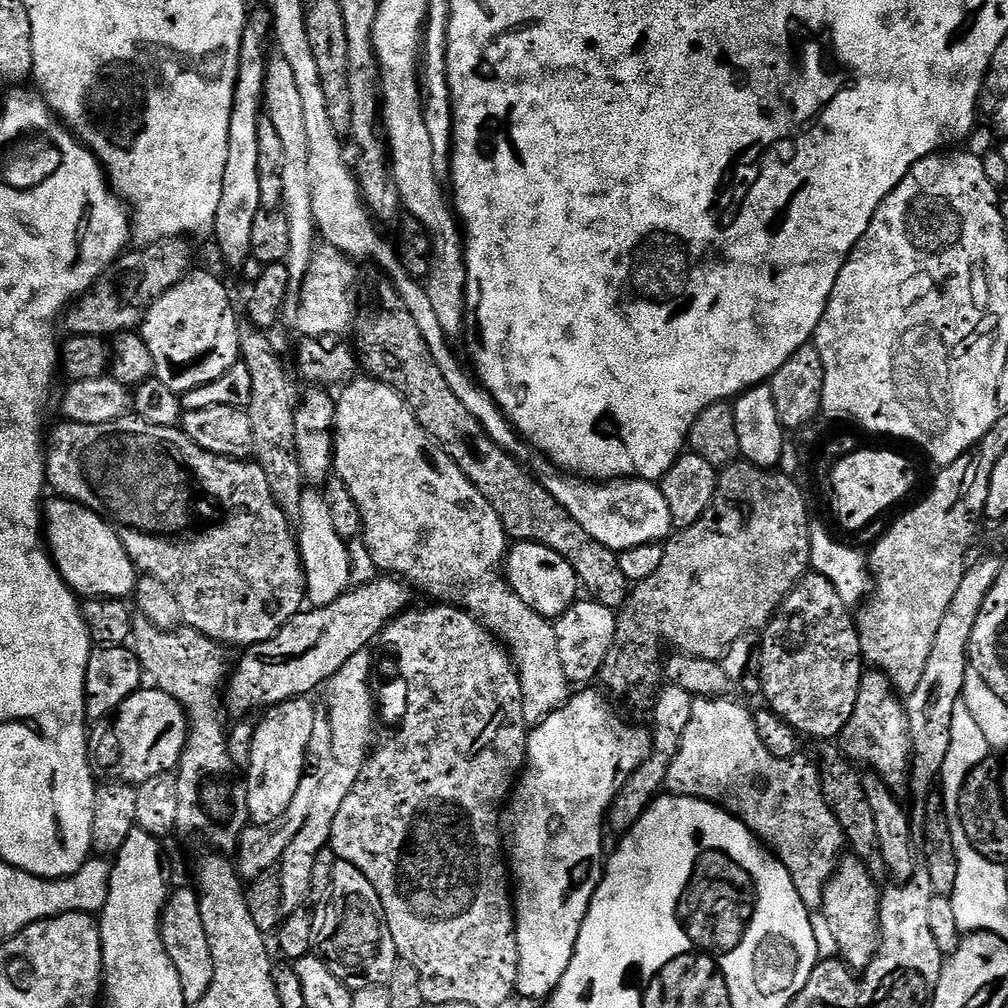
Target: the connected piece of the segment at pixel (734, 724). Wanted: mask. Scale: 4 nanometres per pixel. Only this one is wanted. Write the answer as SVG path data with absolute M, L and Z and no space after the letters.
M696 698L691 701L692 712L689 711L687 713L686 734L682 734L682 742L678 746L678 754L674 754L674 758L670 764L670 770L666 774L664 787L673 796L689 796L690 798L699 798L699 800L709 800L712 804L719 804L725 812L738 817L756 835L757 840L763 842L775 855L780 857L781 862L786 866L786 870L794 882L794 890L798 890L798 898L802 898L804 905L810 910L819 909L824 899L824 887L827 886L828 879L835 872L836 865L846 848L844 831L838 826L838 818L834 818L834 814L824 797L824 787L820 784L821 769L817 765L815 768L804 757L804 754L797 754L791 760L774 758L774 754L770 754L770 750L766 750L766 746L762 746L762 738L758 738L758 730L754 726L753 713L751 711L747 712L738 701L732 699Z

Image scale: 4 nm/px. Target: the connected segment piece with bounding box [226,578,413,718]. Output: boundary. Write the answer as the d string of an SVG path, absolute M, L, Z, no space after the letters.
M377 578L368 584L349 587L348 591L342 593L337 600L322 608L309 607L307 610L301 610L294 618L290 618L290 622L282 626L282 630L278 630L278 634L274 634L274 638L261 644L251 645L245 651L248 653L237 664L235 661L226 681L227 711L229 708L236 718L244 718L252 714L248 712L254 711L255 708L268 710L281 704L283 700L307 697L312 694L308 692L314 691L319 684L320 687L327 685L332 676L338 674L338 670L346 666L350 658L354 658L354 654L365 651L369 647L368 643L379 632L381 635L392 620L395 620L400 613L409 611L411 594L413 595L409 585L399 578Z

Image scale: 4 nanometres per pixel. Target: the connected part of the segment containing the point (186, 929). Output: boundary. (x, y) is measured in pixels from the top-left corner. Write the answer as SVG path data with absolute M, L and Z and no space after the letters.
M195 887L180 888L177 892L175 889L169 895L164 912L160 915L160 937L166 946L166 954L170 954L170 962L174 962L174 970L178 970L184 1000L189 1006L202 1002L214 978L214 964L210 954L210 942L206 942L206 929L202 926L200 898Z

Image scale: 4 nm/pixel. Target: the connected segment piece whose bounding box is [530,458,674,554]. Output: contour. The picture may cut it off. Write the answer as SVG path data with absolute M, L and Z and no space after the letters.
M536 458L530 468L540 485L564 507L566 514L570 514L570 518L574 518L574 522L578 522L578 526L590 534L590 538L602 542L602 546L611 552L619 554L634 546L659 544L673 535L670 505L659 483L635 478L589 482L584 478L562 474L561 469L547 458Z

